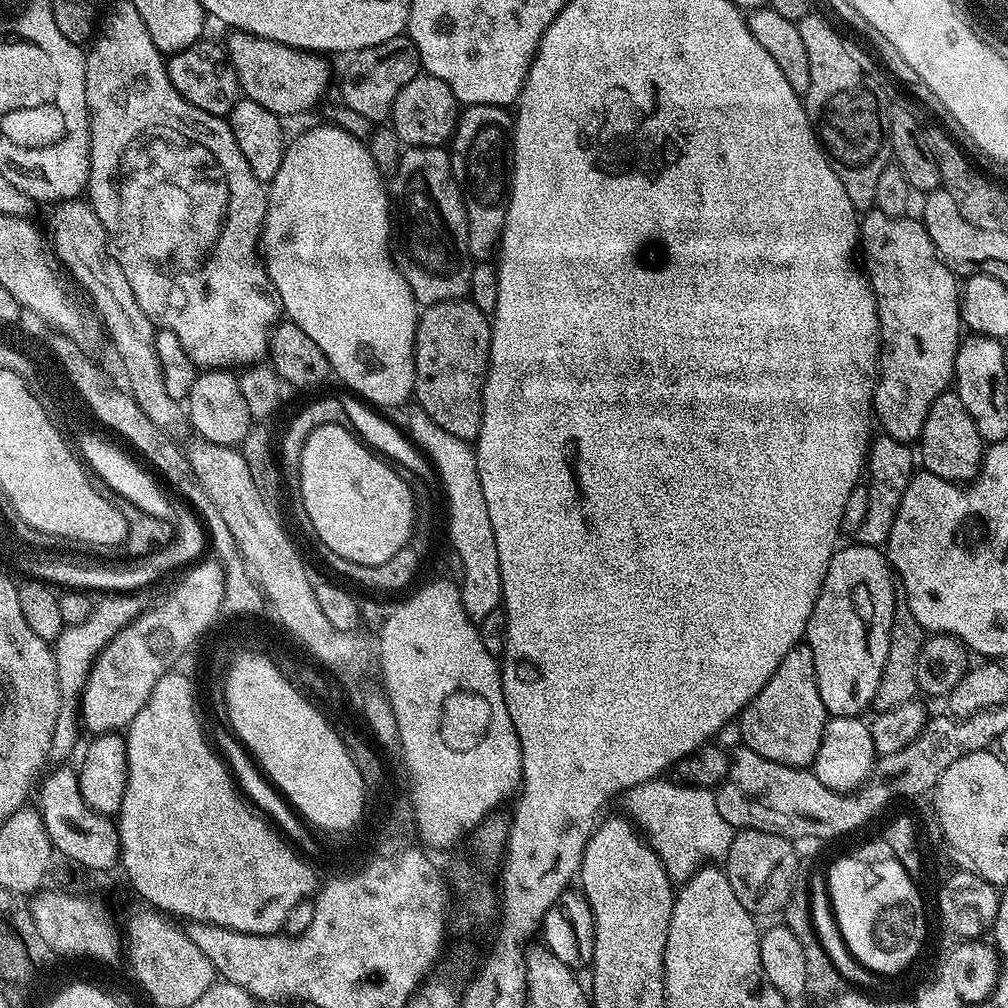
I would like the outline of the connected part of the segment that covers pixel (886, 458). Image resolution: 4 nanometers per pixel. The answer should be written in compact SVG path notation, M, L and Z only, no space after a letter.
M883 434L873 439L868 449L866 465L866 483L870 494L869 509L866 510L866 519L862 521L862 526L858 526L854 534L855 543L865 544L871 548L887 545L890 526L894 526L894 514L898 514L902 494L906 494L906 486L911 482L917 464L918 460L913 449L902 441Z

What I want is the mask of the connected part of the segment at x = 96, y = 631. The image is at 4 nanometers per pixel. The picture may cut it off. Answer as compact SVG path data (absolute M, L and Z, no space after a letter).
M108 594L97 599L92 606L90 618L78 622L78 626L67 626L61 636L54 641L56 669L58 670L58 690L60 691L60 709L58 722L54 722L51 759L64 762L76 748L76 739L82 733L80 718L80 693L88 685L88 672L98 658L98 654L134 618L138 618L146 607L146 601L140 594Z

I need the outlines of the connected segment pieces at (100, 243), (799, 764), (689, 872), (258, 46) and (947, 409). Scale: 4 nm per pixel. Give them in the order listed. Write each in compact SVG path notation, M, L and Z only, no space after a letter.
M73 198L71 200L62 200L51 205L48 212L48 232L50 237L50 248L54 253L55 259L72 274L73 278L80 283L80 288L86 295L92 299L92 304L96 307L96 312L100 315L100 320L104 323L104 328L108 331L108 336L112 339L112 344L116 347L116 356L120 359L120 364L124 367L124 376L128 379L126 383L127 391L146 410L146 418L154 422L162 431L172 434L175 428L185 423L186 412L182 407L181 401L170 398L166 392L166 382L162 382L162 370L158 362L156 353L156 333L158 331L152 319L138 306L138 298L134 298L134 290L130 290L130 281L126 279L126 273L122 271L122 266L114 258L114 254L108 245L108 235L102 230L98 218L94 214L91 204L84 198Z
M801 642L782 658L782 666L774 670L770 682L747 704L738 717L743 747L762 754L774 762L795 768L808 768L818 754L824 726L830 717L822 706L818 678L814 670L814 654Z
M668 778L647 780L634 786L629 792L623 793L623 811L638 825L641 833L646 837L648 844L658 854L662 866L674 882L683 882L690 879L698 869L705 867L709 862L723 861L730 850L734 830L722 814L718 814L718 802L715 791L693 787L681 782L672 785Z
M235 30L227 33L226 51L228 60L234 66L240 83L240 91L247 99L266 106L274 115L281 118L296 116L299 112L308 112L316 103L325 99L325 92L333 83L332 72L323 55L288 48L273 40L263 40L249 32Z
M949 390L943 392L930 406L930 414L926 414L918 447L920 447L918 460L923 471L938 474L938 478L971 482L980 474L986 442L978 434L978 426L974 426L974 418L970 418L970 410L966 410L966 402L962 402L957 392Z

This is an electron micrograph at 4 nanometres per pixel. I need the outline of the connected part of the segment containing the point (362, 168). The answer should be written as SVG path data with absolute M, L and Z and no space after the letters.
M323 122L317 128L304 132L296 141L289 143L284 149L282 166L278 166L278 174L267 185L268 209L264 215L262 229L262 259L268 267L268 277L280 296L281 309L286 313L291 323L297 324L314 342L318 342L318 350L326 354L328 367L337 376L346 389L351 390L357 397L363 398L369 405L379 406L389 410L409 403L416 386L416 322L418 305L406 278L399 270L390 247L390 192L386 180L381 175L374 158L368 152L367 143L351 136L346 130L336 127L331 122Z

